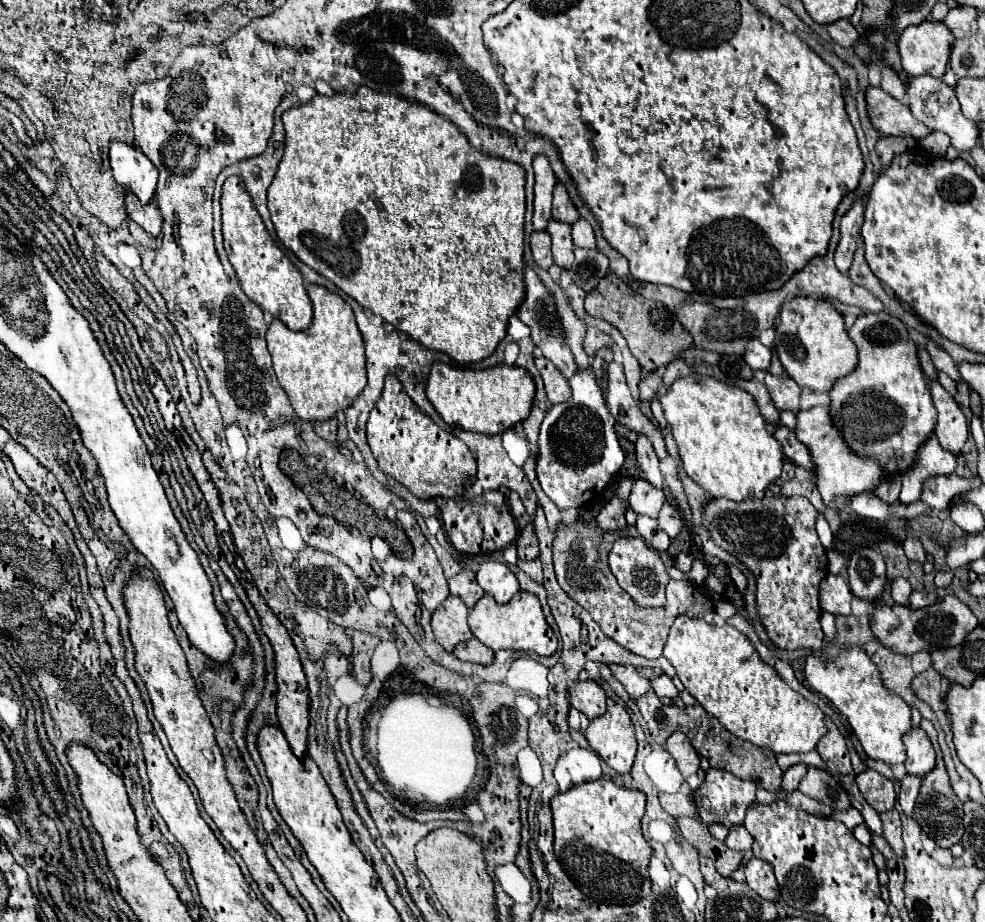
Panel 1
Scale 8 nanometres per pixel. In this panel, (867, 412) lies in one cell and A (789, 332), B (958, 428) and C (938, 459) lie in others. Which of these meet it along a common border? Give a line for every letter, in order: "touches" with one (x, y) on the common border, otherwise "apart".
A: touches (856, 363)
B: touches (934, 405)
C: touches (916, 453)

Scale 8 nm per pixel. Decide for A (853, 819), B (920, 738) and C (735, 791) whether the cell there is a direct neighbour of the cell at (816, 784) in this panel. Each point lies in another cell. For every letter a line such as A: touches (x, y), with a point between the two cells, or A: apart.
A: touches (842, 810)
B: apart
C: apart

